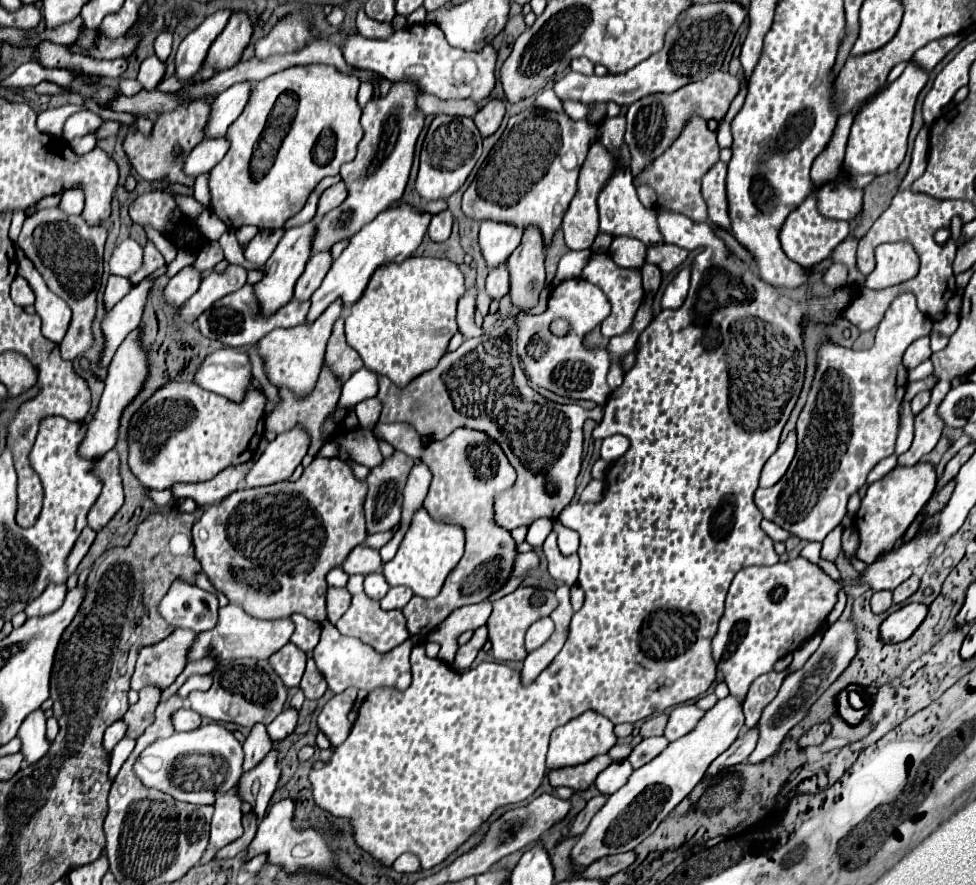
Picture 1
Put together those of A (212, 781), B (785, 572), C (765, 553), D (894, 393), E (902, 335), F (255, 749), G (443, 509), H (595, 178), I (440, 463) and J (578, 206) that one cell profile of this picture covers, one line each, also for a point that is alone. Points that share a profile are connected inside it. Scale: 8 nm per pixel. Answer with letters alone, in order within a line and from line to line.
A
B
C
D E
F
G I
H J

